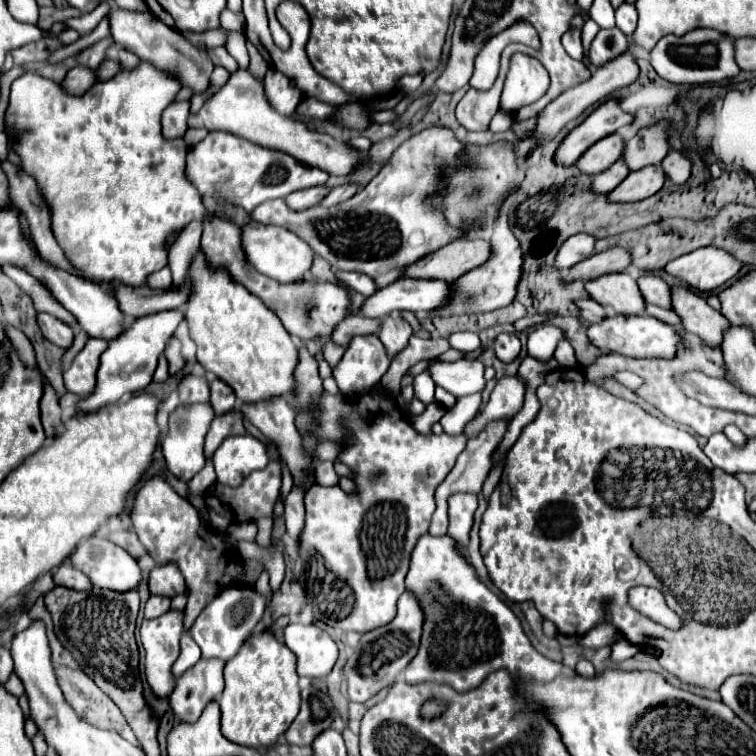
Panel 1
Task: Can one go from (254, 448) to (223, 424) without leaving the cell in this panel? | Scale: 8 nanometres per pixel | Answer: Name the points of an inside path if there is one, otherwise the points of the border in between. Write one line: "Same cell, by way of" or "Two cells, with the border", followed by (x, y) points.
Two cells, with the border (213, 458), (216, 449), (222, 444), (222, 441), (224, 441), (224, 439), (227, 439), (231, 436), (249, 434)

